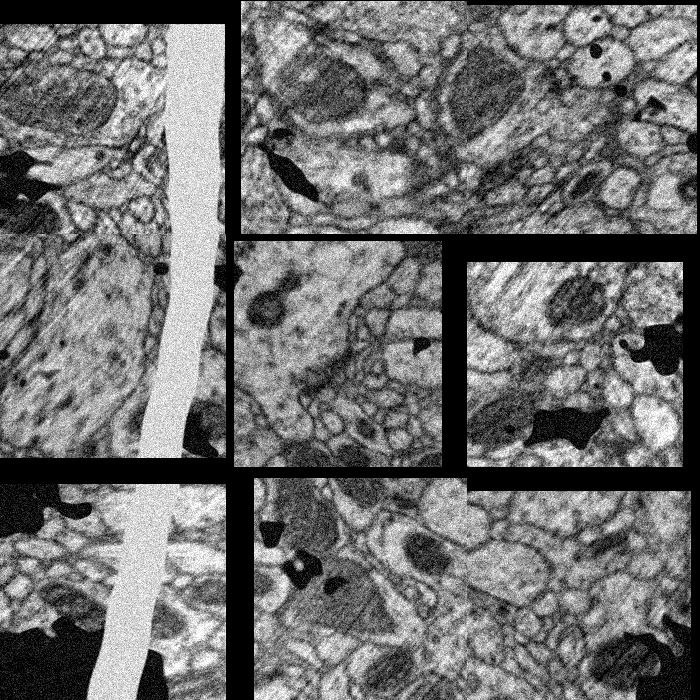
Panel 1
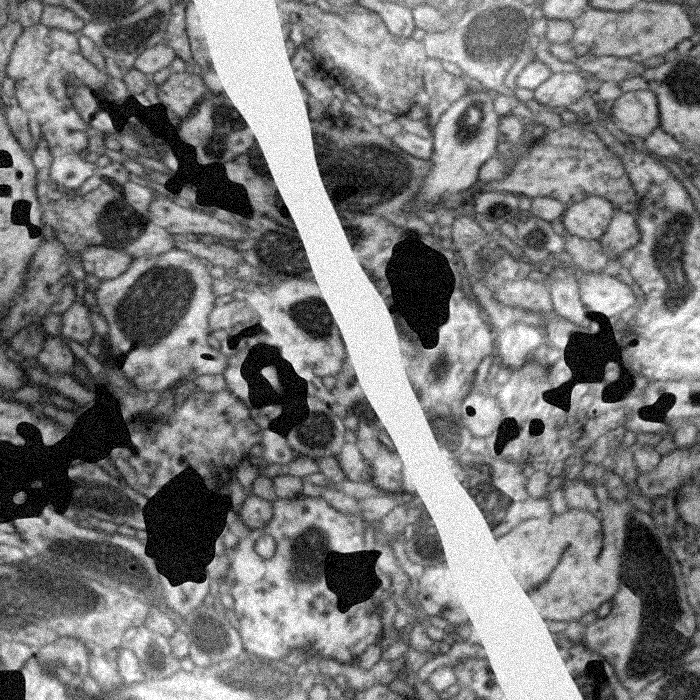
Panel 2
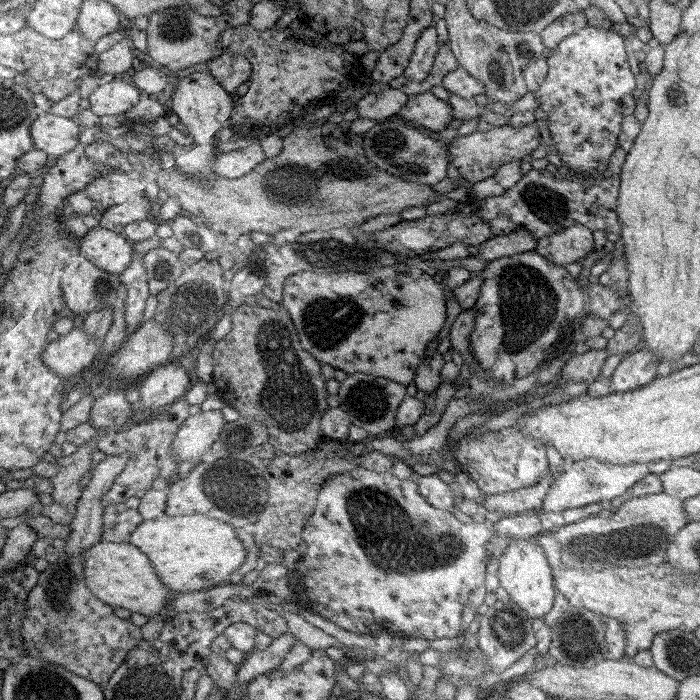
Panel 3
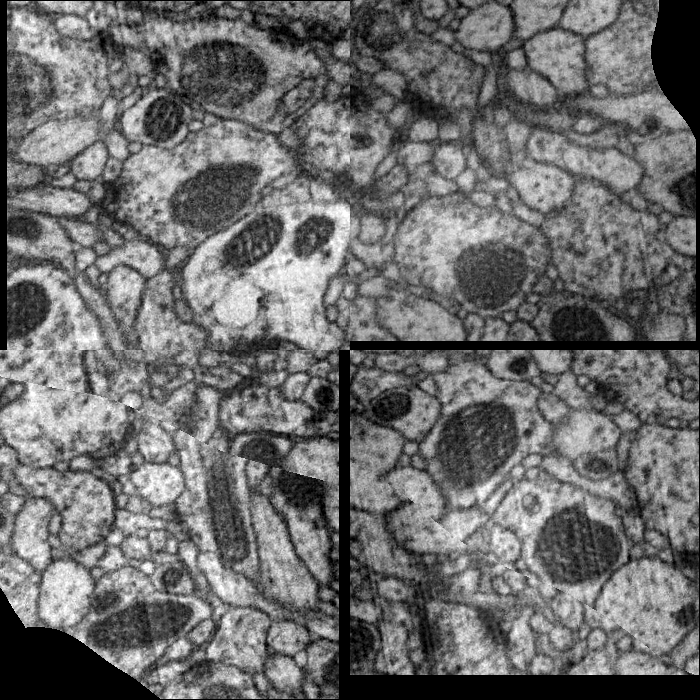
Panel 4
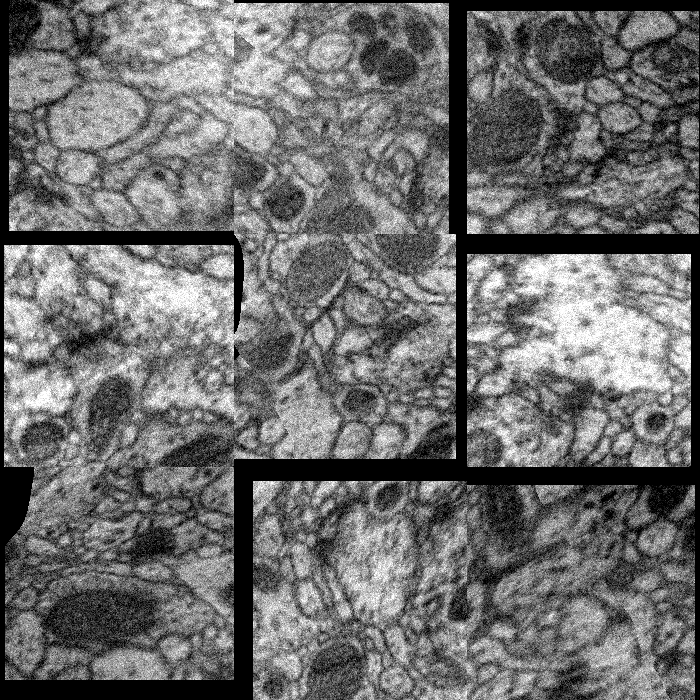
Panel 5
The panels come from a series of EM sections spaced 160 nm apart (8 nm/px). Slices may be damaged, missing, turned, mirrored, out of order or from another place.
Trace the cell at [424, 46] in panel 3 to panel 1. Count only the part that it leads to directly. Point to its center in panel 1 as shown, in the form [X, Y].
[409, 8]

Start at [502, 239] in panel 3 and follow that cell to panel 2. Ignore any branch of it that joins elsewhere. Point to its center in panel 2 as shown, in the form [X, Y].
[222, 256]

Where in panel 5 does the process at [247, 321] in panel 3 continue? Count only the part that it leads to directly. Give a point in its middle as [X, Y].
[282, 623]

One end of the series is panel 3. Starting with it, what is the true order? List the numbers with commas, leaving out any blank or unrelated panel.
3, 2, 5, 1, 4

